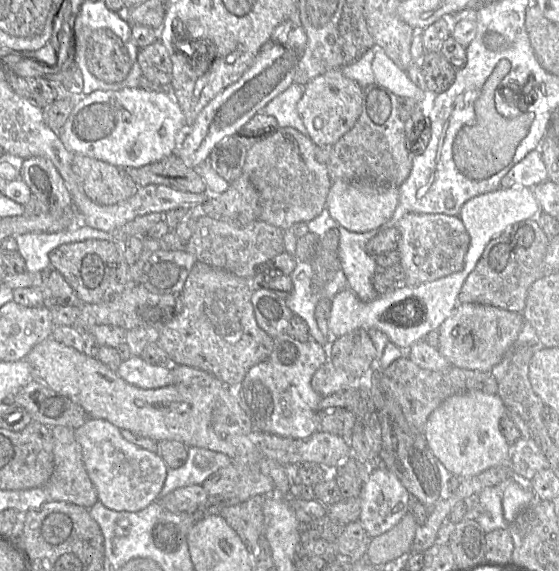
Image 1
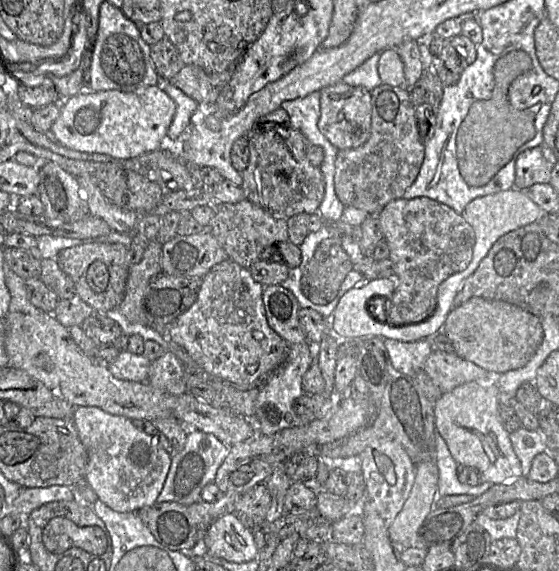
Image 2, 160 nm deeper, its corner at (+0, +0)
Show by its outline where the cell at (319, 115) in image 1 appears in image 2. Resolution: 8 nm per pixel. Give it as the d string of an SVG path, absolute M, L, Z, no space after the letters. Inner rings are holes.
M343 81L322 88L320 91L320 117L318 128L328 141L339 150L357 148L370 137L371 95L362 86L350 86Z

